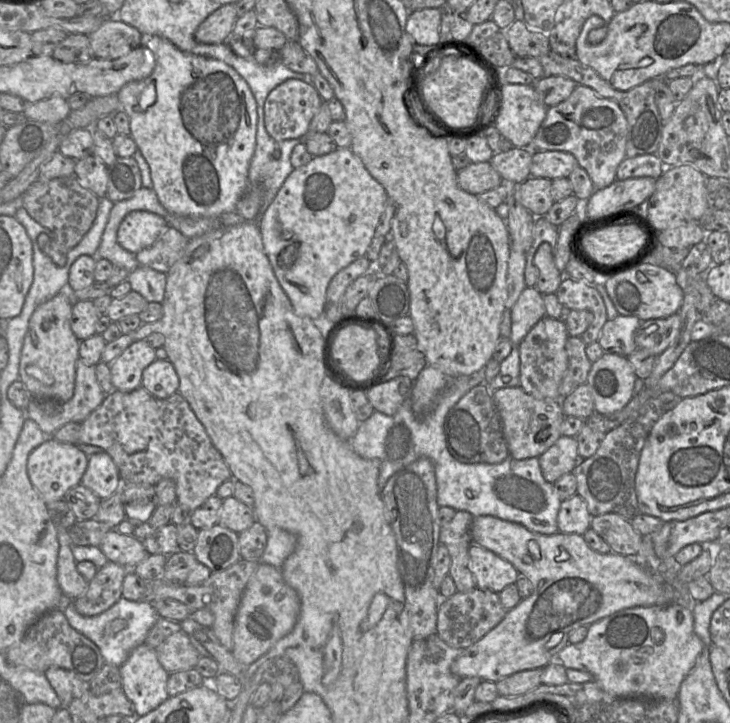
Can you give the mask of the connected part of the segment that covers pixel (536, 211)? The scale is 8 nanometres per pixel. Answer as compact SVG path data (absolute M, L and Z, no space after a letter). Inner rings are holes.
M530 176L518 185L520 203L533 216L544 216L555 202L551 185L552 180Z

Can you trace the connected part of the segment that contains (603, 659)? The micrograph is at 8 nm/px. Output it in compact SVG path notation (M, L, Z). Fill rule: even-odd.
M679 603L638 606L593 622L586 638L576 644L568 643L556 661L565 668L590 673L611 695L677 701L680 685L703 647L694 631L691 606Z

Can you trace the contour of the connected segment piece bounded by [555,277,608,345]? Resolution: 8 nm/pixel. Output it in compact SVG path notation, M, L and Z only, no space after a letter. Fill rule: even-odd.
M564 277L556 296L570 310L586 310L593 314L593 321L580 336L586 345L597 342L604 324L608 321L604 301L599 292L582 281Z

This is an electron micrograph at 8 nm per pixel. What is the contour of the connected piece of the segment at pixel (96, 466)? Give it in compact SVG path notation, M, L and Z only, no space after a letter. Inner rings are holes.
M102 451L88 457L88 465L80 484L90 489L103 500L118 491L122 481L111 456Z

